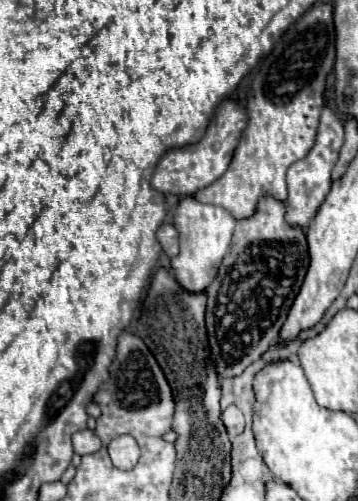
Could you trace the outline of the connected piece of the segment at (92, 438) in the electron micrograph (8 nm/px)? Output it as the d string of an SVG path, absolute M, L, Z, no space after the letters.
M81 430L81 432L75 432L75 434L73 434L73 450L75 450L79 456L99 452L101 446L103 446L101 440L99 440L91 430Z

